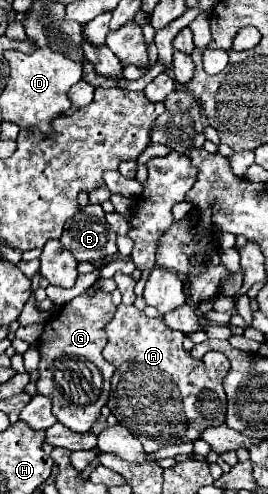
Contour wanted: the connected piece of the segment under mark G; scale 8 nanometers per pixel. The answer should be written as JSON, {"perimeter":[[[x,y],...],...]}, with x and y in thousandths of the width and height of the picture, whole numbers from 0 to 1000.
{"perimeter":[[[321,585],[306,597],[276,601],[261,613],[246,613],[239,621],[224,621],[216,642],[194,646],[172,662],[187,662],[187,674],[172,678],[172,686],[157,686],[142,694],[142,711],[149,711],[149,739],[142,739],[142,796],[172,800],[194,812],[194,828],[201,828],[201,844],[239,856],[246,864],[261,864],[269,872],[336,872],[336,864],[351,860],[351,852],[373,844],[373,828],[396,820],[403,812],[403,796],[410,796],[410,763],[425,755],[425,743],[381,723],[381,706],[396,702],[396,674],[388,674],[388,658],[403,654],[403,646],[418,646],[433,621],[410,605],[403,589],[381,585],[351,585],[351,597],[328,597],[336,585]]]}

